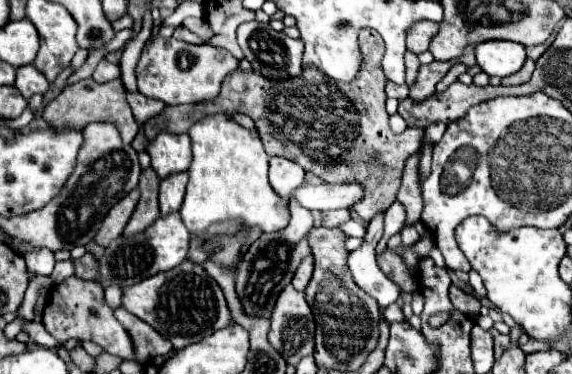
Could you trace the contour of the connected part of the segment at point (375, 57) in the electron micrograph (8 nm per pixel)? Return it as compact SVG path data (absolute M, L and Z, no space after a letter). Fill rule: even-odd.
M363 28L359 34L359 50L363 58L355 82L337 82L319 70L313 70L313 66L305 66L301 78L287 78L285 82L269 82L269 78L257 74L253 76L253 82L247 82L243 92L235 92L229 82L223 82L221 94L215 100L165 106L161 114L145 122L145 136L153 140L161 130L181 134L203 116L231 116L233 112L245 112L255 120L255 128L263 138L269 156L293 160L305 172L313 172L327 184L361 182L361 186L365 186L365 198L355 202L353 210L365 224L369 224L377 210L387 210L395 202L405 160L419 150L423 130L407 128L403 134L391 132L389 114L385 110L387 78L381 70L385 44L375 30ZM341 94L345 94L349 110L357 114L357 122L345 122L345 138L341 138Z

